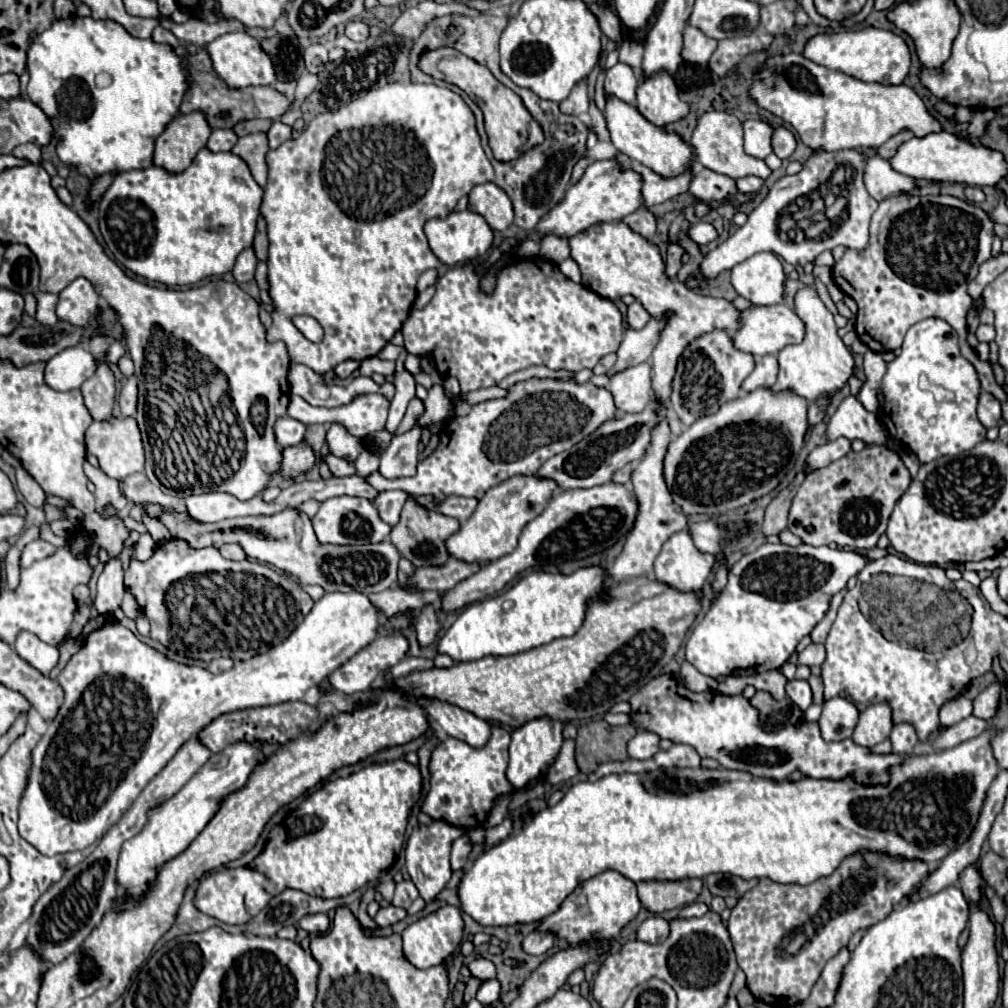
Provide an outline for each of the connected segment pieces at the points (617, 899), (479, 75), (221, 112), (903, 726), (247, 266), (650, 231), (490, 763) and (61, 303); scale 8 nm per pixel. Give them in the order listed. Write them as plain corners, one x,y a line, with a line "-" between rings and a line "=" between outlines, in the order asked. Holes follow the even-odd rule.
604,871
604,873
584,881
578,891
584,893
590,913
582,915
576,909
574,895
570,895
556,913
552,913
550,917
546,917
542,921
540,931
554,931
560,939
568,941
570,945
580,945
580,943
590,941
590,939
612,939
622,931
622,927
626,927
638,915
638,911
642,907
638,895
636,895
634,881
626,879
618,871
=
442,47
436,51
426,51
420,57
420,67
434,79
442,79
446,83
458,85
462,91
468,93
470,99
474,99
480,105
480,109
484,111
488,141
490,141
492,153
498,161
506,163
506,161
518,159
522,153
530,151
532,147
536,147
544,141
542,127
536,123
536,119
524,107
524,101
520,99
520,95
514,93
512,89
504,87
484,65
476,63
474,59
468,59
466,55
462,55
460,51
456,51
452,47
=
176,49
178,55
182,55
186,59
186,67
190,71
190,91
184,95
180,113
192,113
192,111
204,111
208,117
208,123
212,125
212,129
233,129
238,121
242,119
280,119
288,107
290,107
290,99
286,99
284,95
280,95
278,91
270,89
270,87
244,87
244,89
232,89
228,87
212,69
212,61
208,57
206,51
200,51
198,55
190,55
184,49
=
896,723
892,733
890,733
890,741
892,741
894,753
906,755
906,753
914,751
914,745
918,743
916,729
912,727
912,723
=
248,247
244,249
238,259
236,259
236,265
232,269
234,273
234,279
238,283
244,283
244,281
250,281
254,277
254,269
256,269
256,255
254,255
254,247
=
646,209
634,211
632,215
628,215
628,217
624,219
624,223
626,223
630,229
634,229
636,233
640,233
642,237
646,237
646,239
652,239
654,233
656,233
656,219
654,219
654,215
652,215
650,211
646,211
=
502,725
490,727
490,739
480,749
470,747
468,743
454,737
440,741
430,757
430,791
426,793
420,809
436,821
446,821
468,831
484,827
494,801
502,795
516,793
516,789
506,779
508,743
510,735
-
466,803
480,803
482,807
466,807
=
78,277
58,293
56,315
76,327
88,327
98,302
99,295
93,285
88,283
88,279

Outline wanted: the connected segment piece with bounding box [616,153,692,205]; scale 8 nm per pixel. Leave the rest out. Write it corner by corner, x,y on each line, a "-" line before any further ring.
618,153
616,155
616,161
624,167
624,169
634,169
636,173
642,175
642,195
644,195
644,205
658,205
658,203
664,203
680,193
686,193
688,191
688,183
690,183
690,177
692,177
692,171
684,171
680,173
678,177
672,177
670,181
666,181
664,177
656,175
652,169
644,167
642,163
636,163
634,159
626,157
624,153

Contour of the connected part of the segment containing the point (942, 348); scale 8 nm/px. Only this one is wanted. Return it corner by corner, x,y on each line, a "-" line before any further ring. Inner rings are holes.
928,317
908,329
900,355
888,363
888,371
882,379
882,393
882,423
892,439
918,455
920,463
928,463
944,455
958,455
986,439
986,429
976,417
980,393
976,369
960,355
956,331
952,331
944,319
-
930,383
950,389
954,393
954,401
936,401
930,393

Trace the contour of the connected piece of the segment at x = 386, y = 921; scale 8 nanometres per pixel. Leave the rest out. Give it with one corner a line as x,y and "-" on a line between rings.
390,905
390,907
380,909
380,911
376,913
374,921
376,921
376,925
378,925
378,927
388,927
388,925
392,925
392,923
396,923
396,921
404,919
404,917
406,917
406,911
404,911
404,909
398,909
398,907

